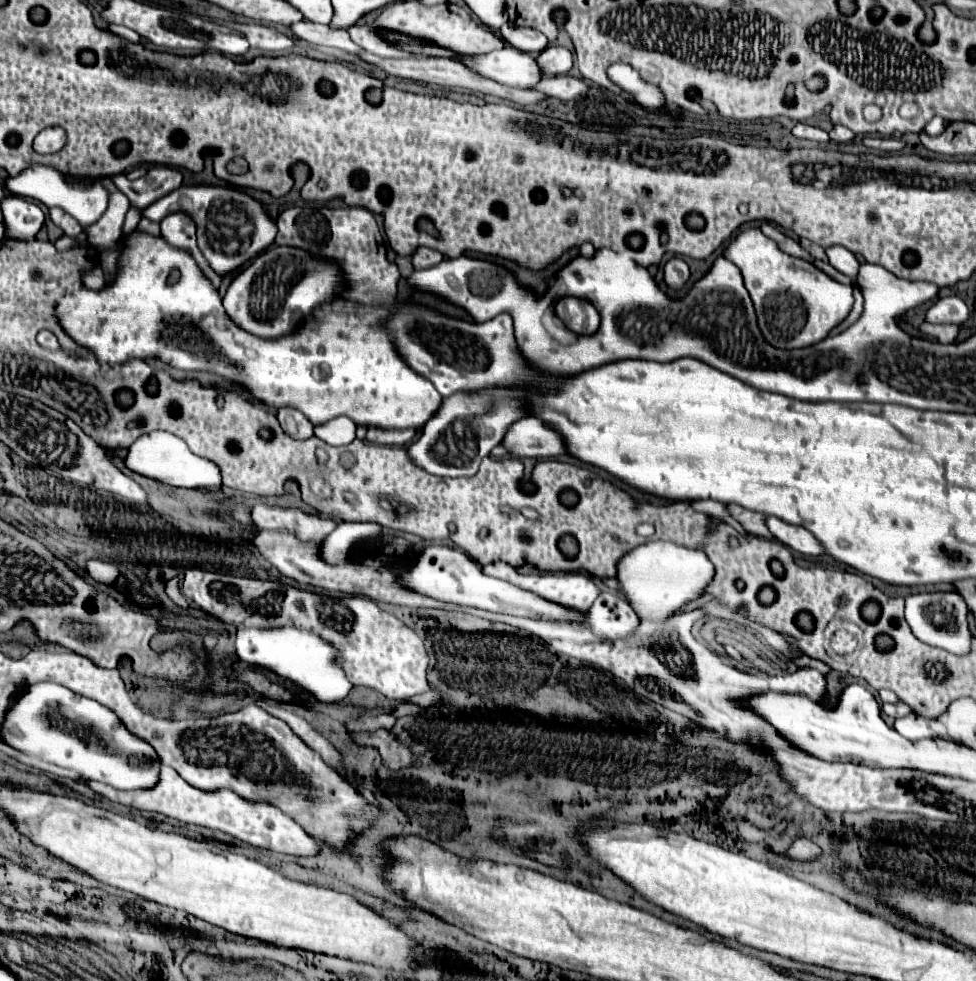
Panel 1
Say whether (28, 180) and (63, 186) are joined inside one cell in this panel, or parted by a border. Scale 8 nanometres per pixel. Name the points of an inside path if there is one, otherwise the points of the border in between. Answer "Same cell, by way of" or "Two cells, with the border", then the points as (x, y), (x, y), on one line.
Same cell, by way of (45, 187)

